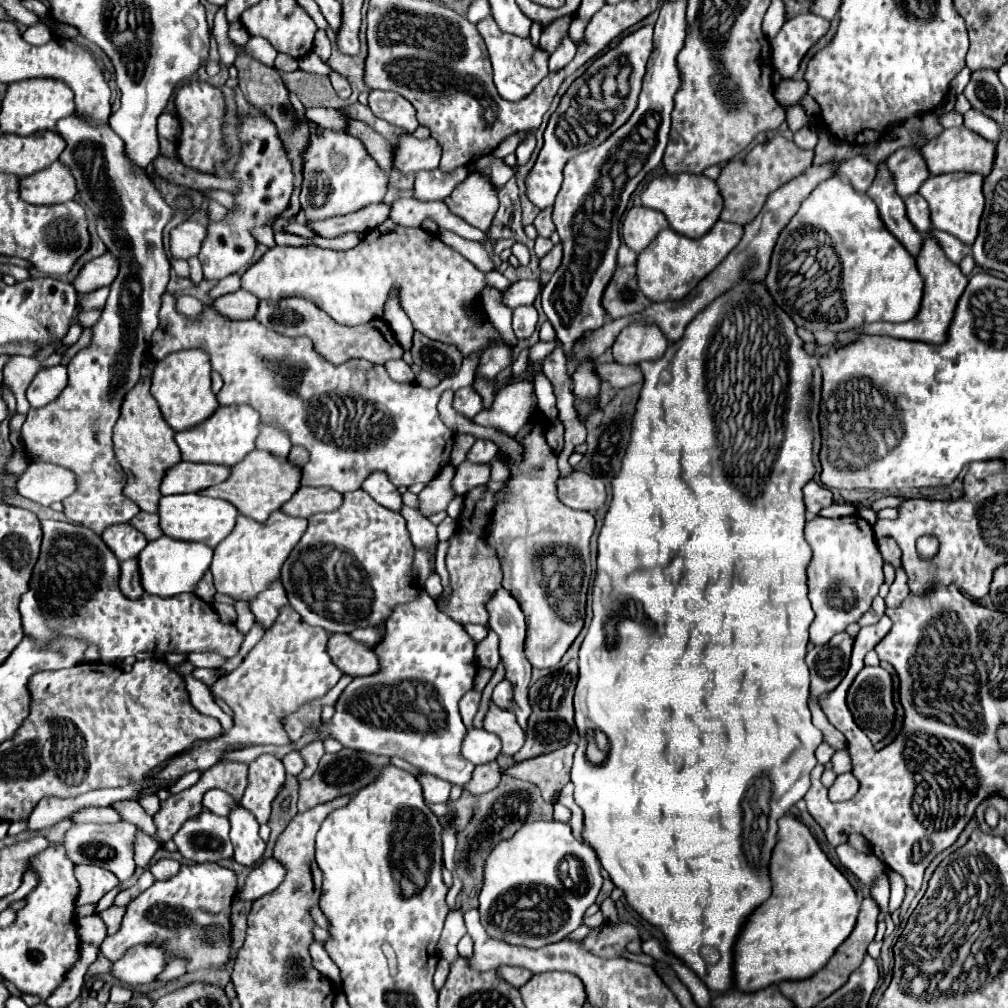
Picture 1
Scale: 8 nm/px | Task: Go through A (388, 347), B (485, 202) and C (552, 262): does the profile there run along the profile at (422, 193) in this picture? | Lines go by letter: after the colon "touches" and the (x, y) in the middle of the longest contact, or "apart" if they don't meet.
A: apart
B: touches (457, 185)
C: apart

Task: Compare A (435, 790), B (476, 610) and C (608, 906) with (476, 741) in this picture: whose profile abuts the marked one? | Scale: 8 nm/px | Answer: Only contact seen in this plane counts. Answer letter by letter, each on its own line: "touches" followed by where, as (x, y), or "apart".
A: apart
B: apart
C: apart

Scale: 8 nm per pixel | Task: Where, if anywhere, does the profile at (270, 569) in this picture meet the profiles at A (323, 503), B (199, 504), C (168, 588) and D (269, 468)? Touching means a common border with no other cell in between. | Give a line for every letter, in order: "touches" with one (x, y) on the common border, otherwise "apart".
A: touches (292, 515)
B: touches (228, 533)
C: touches (211, 559)
D: touches (256, 519)

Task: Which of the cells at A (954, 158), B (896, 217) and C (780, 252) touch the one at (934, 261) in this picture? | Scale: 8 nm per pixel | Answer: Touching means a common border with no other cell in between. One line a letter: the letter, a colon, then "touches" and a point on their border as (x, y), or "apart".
A: apart
B: touches (921, 247)
C: touches (914, 315)

